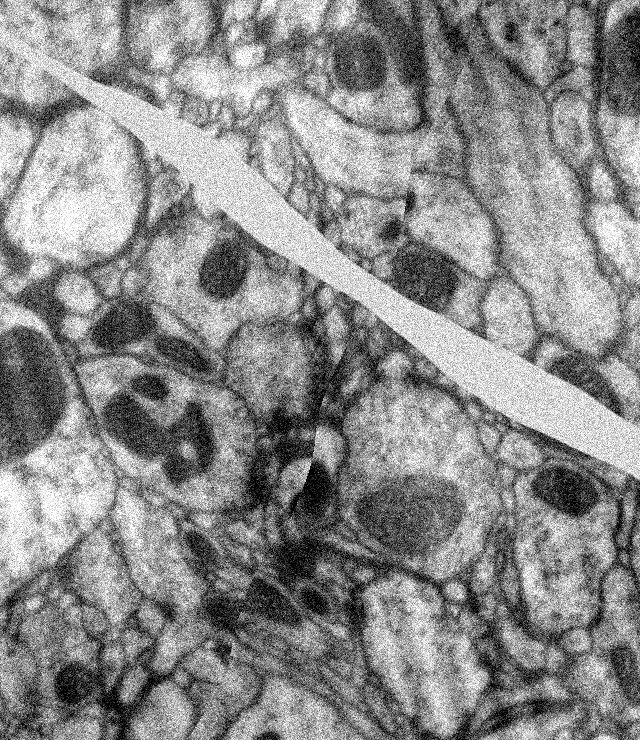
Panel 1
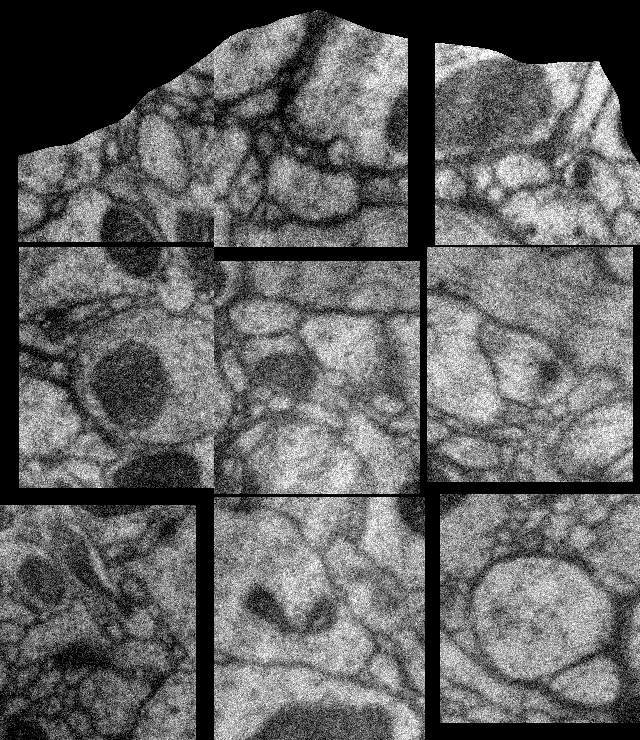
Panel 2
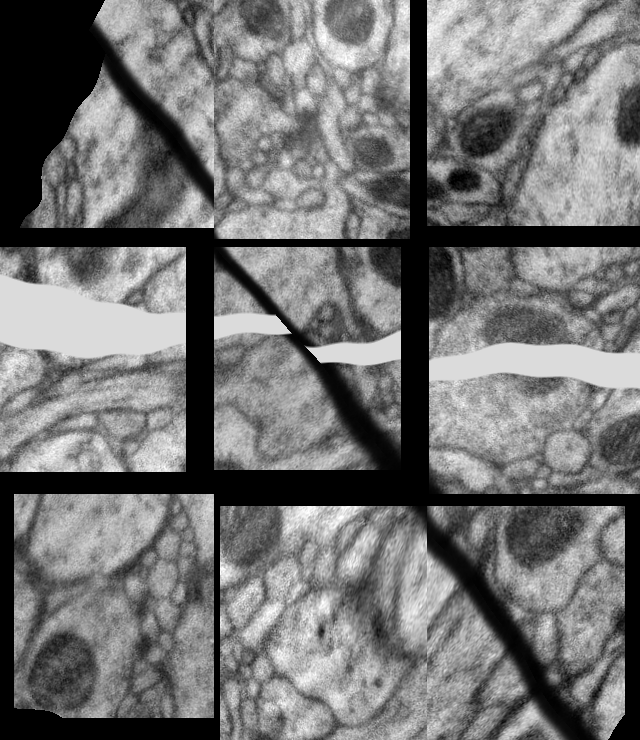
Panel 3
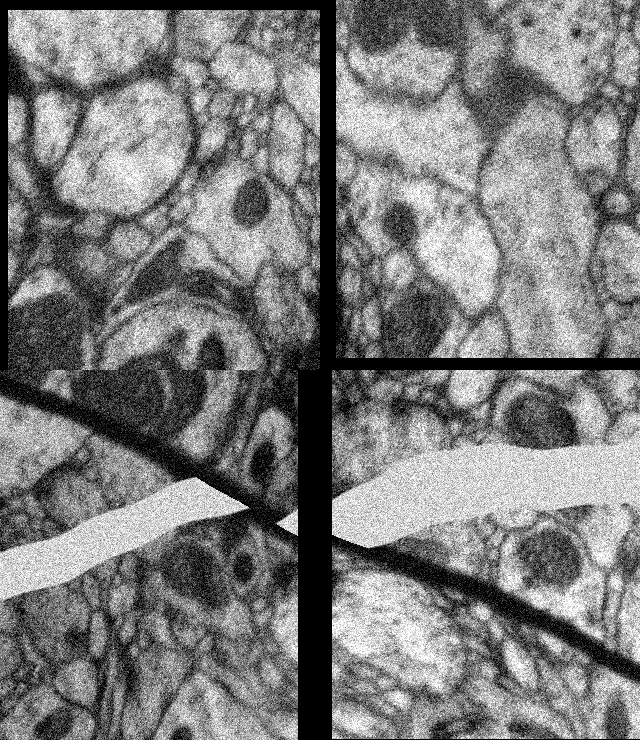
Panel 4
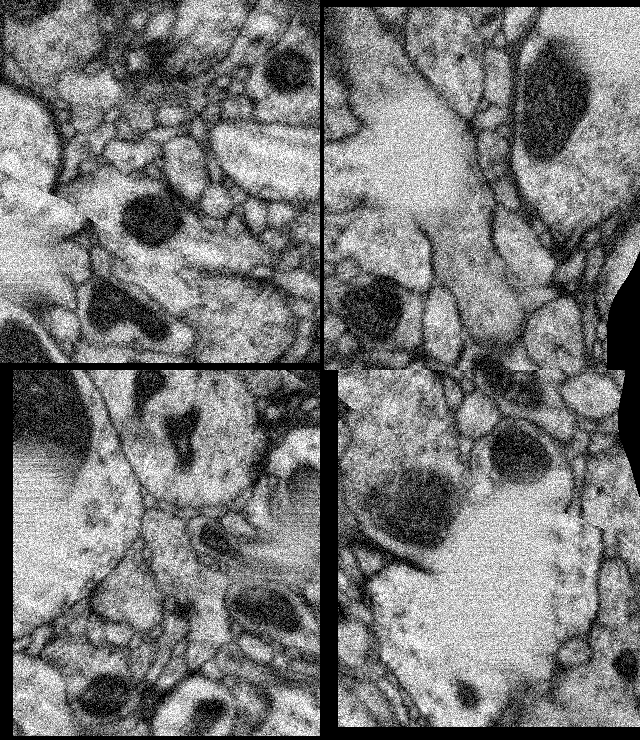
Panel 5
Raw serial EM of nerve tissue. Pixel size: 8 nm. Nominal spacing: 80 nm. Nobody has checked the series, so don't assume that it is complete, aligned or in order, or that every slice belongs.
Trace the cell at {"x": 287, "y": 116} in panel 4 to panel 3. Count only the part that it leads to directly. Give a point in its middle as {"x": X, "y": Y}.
{"x": 248, "y": 601}

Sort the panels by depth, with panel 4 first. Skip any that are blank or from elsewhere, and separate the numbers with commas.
4, 1, 5, 2, 3

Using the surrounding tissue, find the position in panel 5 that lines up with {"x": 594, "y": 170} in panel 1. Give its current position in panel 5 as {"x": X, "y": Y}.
{"x": 510, "y": 196}

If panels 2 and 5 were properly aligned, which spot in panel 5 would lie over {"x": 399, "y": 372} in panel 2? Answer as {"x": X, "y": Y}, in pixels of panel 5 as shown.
{"x": 336, "y": 209}

